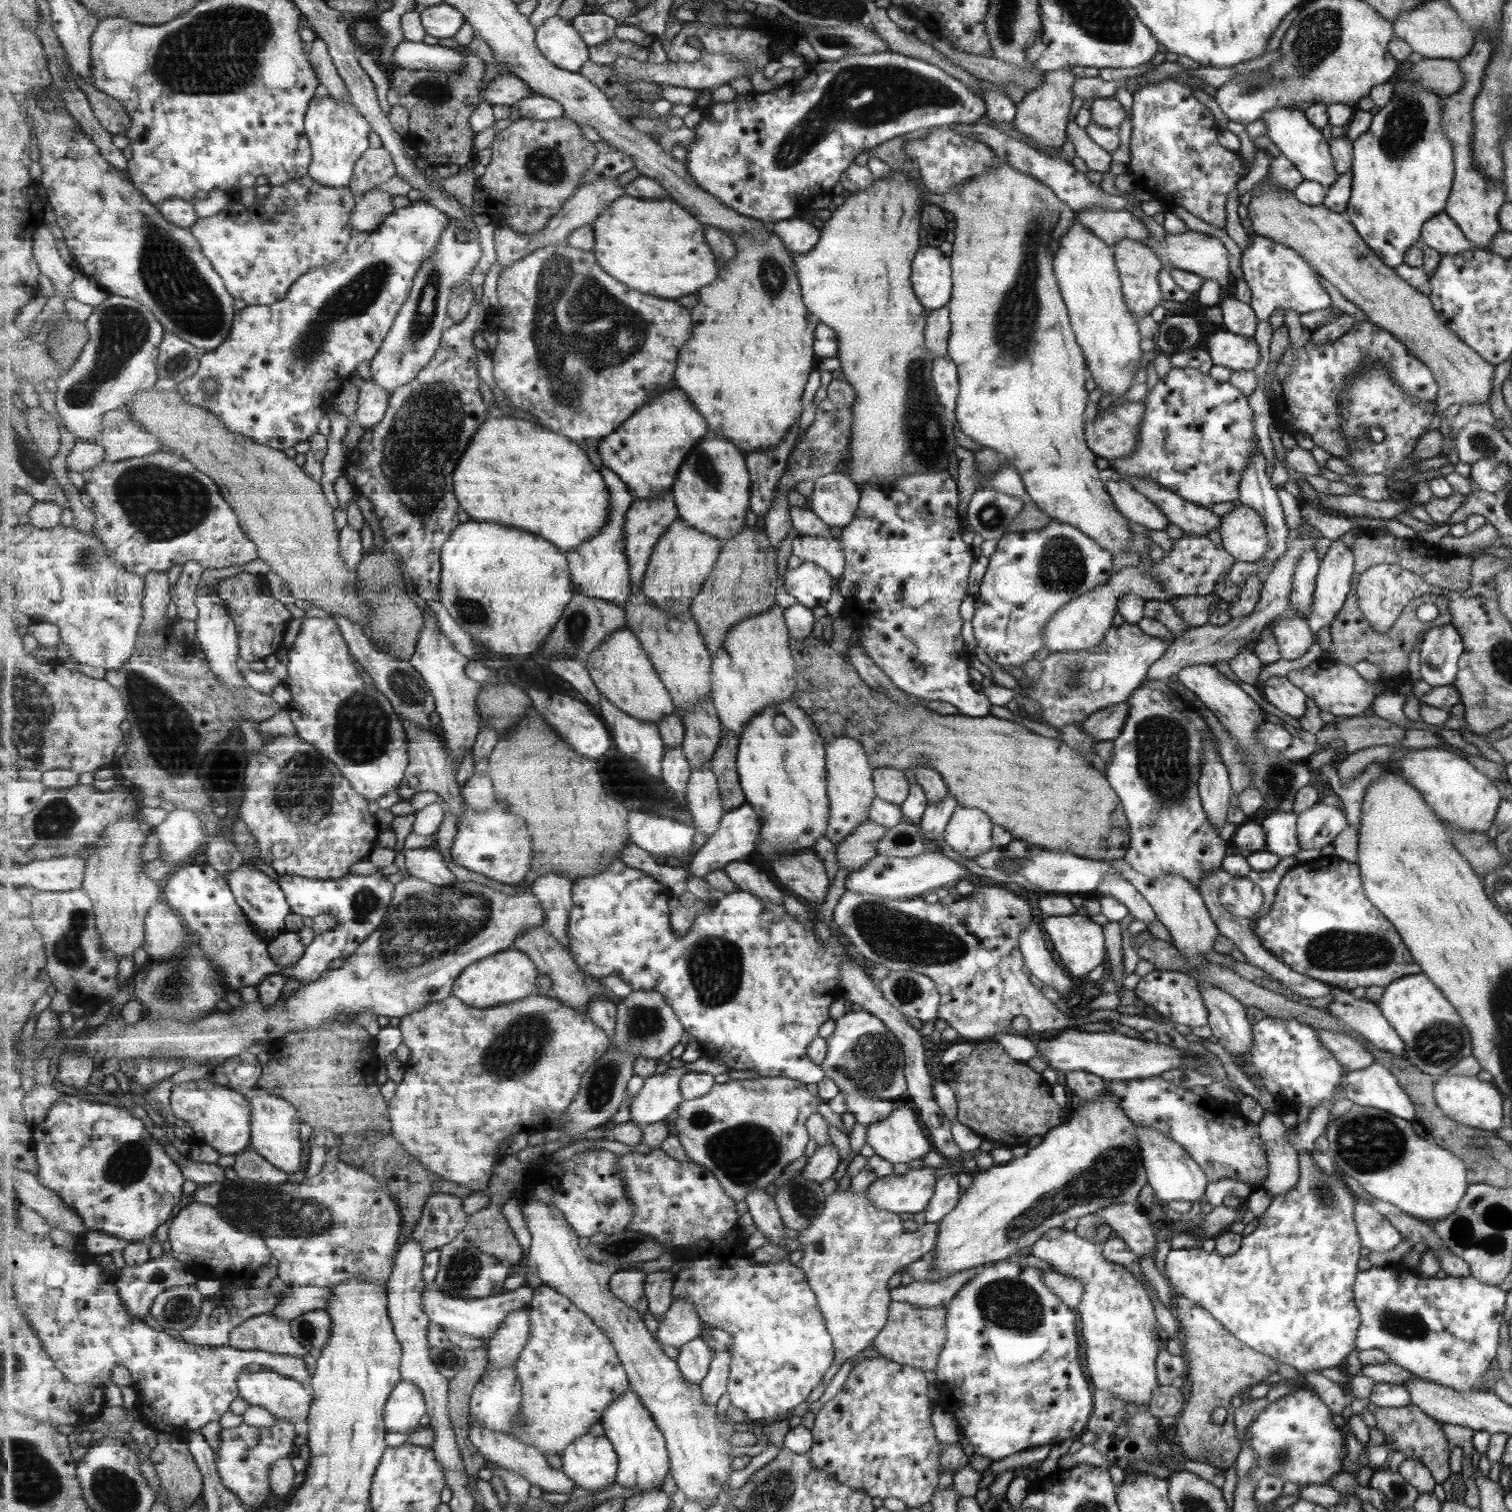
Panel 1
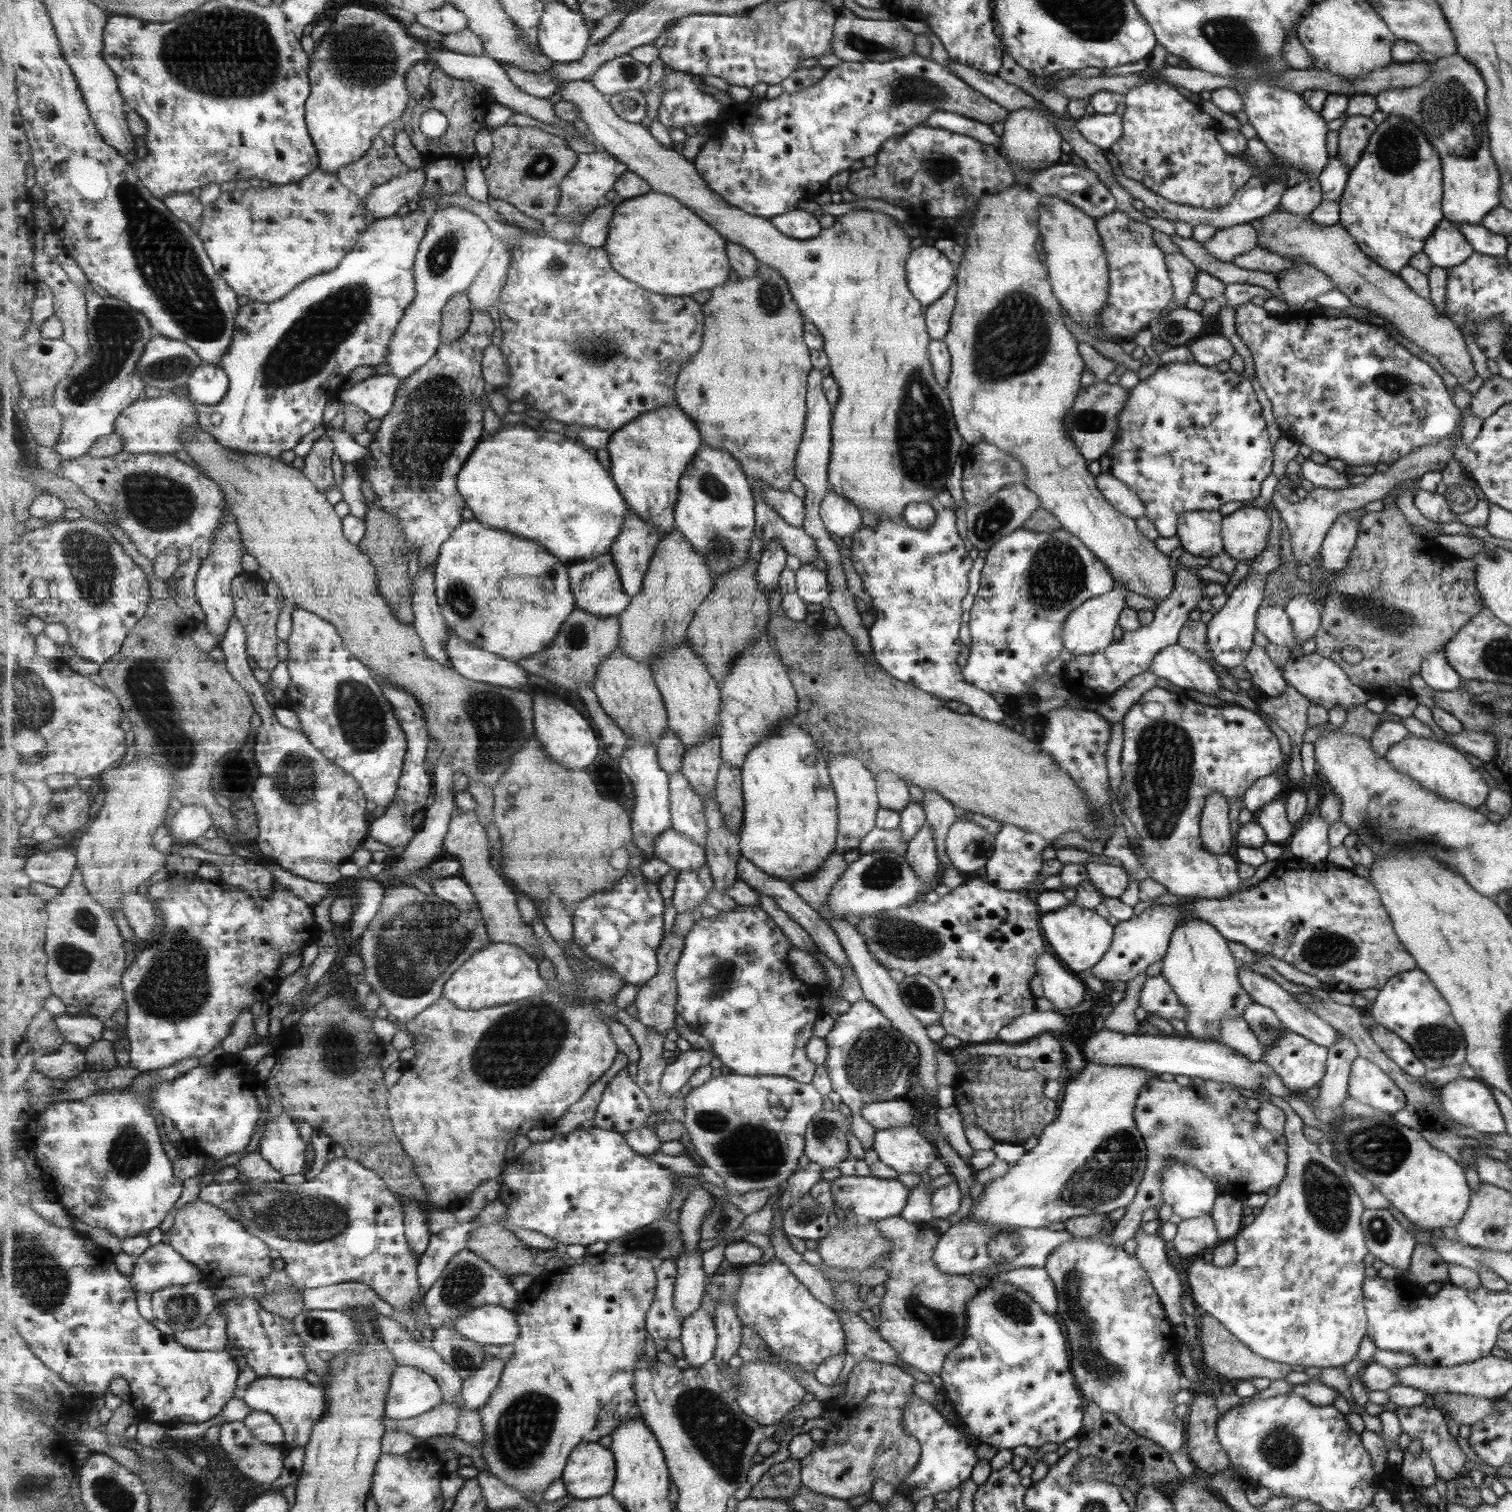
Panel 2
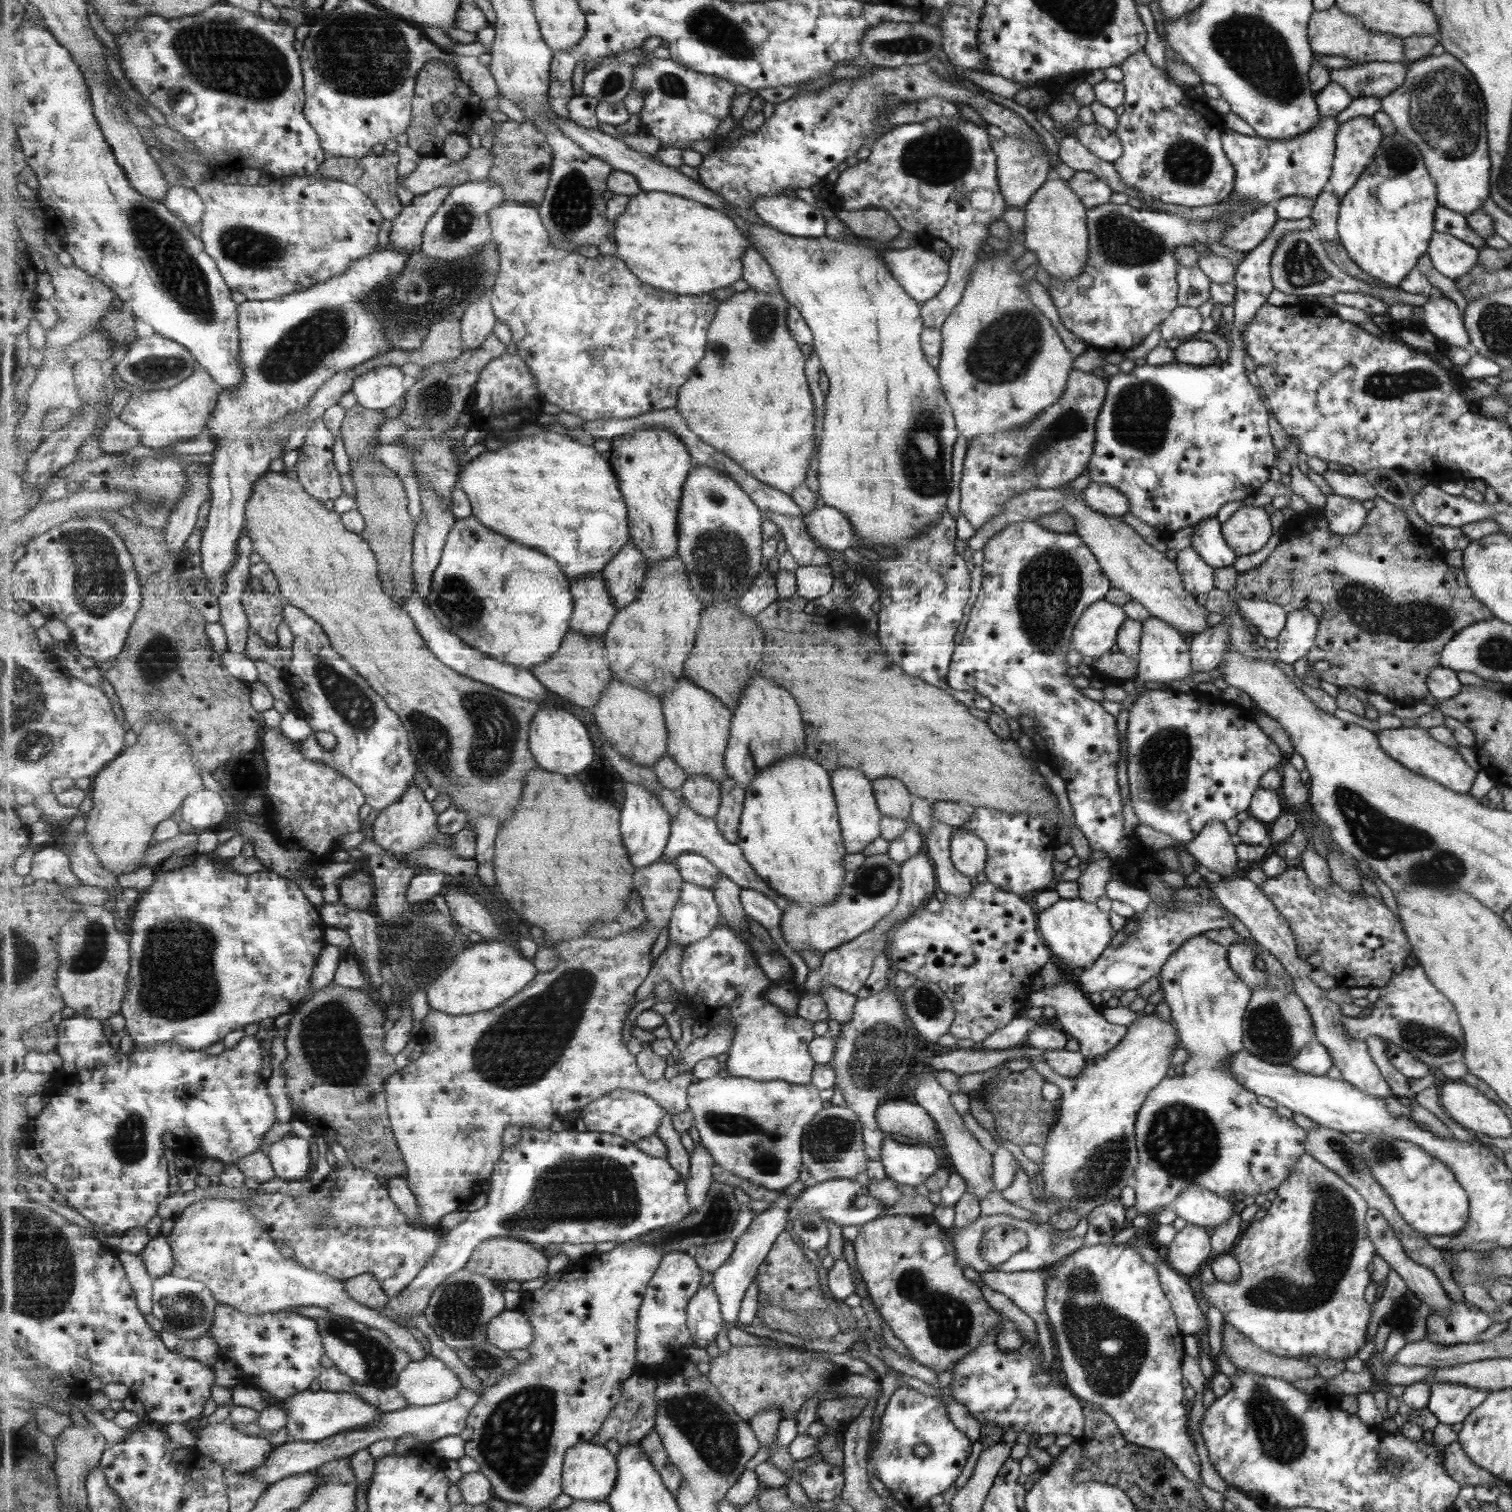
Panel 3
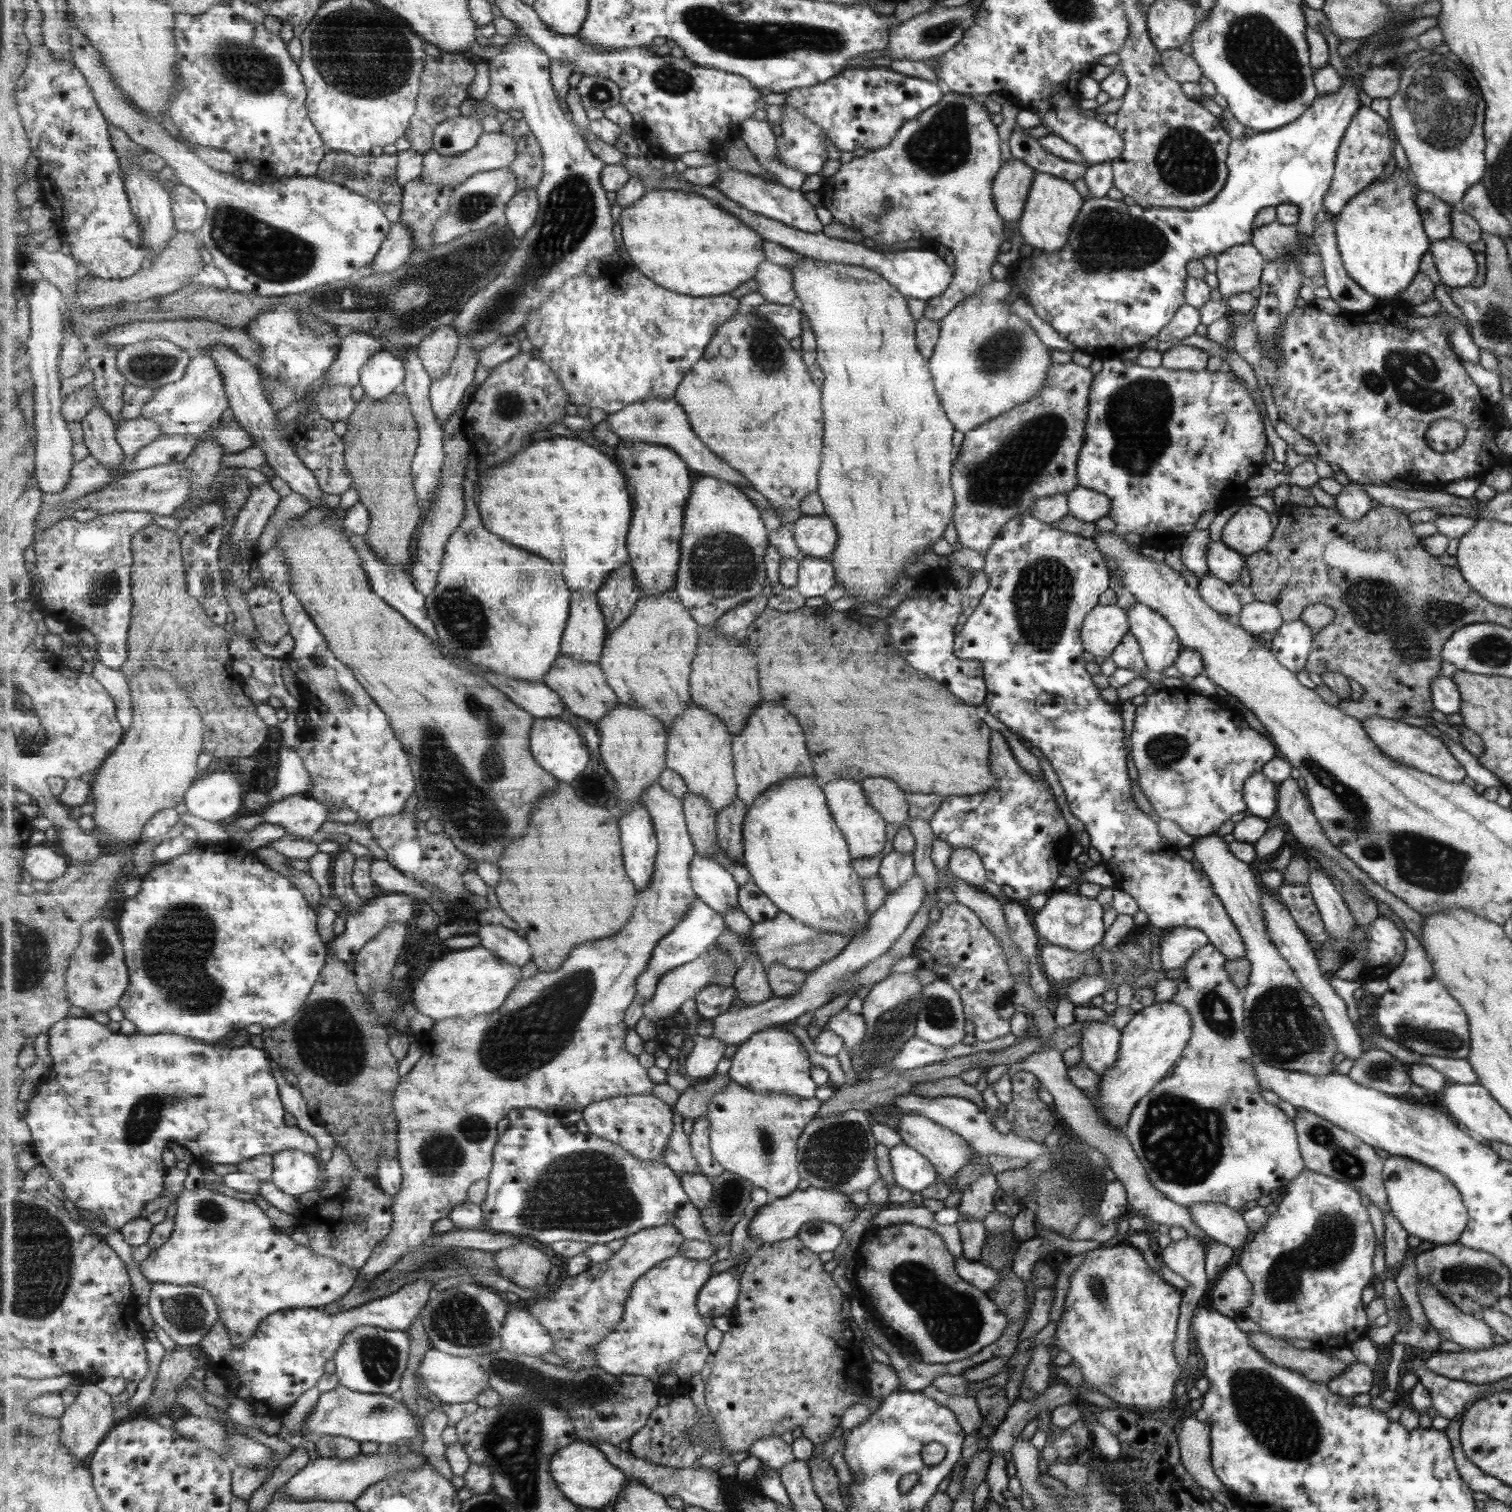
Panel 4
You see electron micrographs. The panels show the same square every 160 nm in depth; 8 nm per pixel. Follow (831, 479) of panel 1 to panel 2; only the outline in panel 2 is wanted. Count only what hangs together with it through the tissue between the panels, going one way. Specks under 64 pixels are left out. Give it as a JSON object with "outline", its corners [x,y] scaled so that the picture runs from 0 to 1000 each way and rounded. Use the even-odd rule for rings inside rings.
{"outline":[[[548,324],[542,332],[542,341],[546,351],[561,358],[569,349],[570,339],[559,328]]]}

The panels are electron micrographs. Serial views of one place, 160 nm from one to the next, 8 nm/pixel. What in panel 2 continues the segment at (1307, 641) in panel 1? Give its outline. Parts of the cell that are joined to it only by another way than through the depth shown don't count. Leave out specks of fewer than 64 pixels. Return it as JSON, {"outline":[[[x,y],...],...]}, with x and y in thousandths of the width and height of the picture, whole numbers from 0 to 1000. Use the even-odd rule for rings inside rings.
{"outline":[[[836,397],[831,401],[829,415],[834,418],[841,426],[851,428],[856,426],[854,422],[854,414],[849,401],[839,400]]]}

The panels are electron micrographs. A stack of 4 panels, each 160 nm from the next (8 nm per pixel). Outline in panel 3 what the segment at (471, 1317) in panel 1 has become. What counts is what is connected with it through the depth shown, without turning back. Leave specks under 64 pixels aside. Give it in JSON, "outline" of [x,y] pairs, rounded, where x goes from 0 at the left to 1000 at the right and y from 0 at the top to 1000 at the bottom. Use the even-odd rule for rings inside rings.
{"outline":[[[335,866],[324,874],[323,888],[333,894],[349,892],[354,884],[351,874],[343,866]]]}

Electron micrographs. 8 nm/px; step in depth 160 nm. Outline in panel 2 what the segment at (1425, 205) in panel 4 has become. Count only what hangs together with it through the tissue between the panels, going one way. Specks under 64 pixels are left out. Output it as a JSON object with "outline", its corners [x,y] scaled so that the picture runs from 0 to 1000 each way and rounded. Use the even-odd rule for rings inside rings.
{"outline":[[[962,148],[964,151],[967,153],[968,157],[972,160],[974,167],[986,170],[995,169],[997,161],[995,156],[987,155],[983,151],[973,148]]]}

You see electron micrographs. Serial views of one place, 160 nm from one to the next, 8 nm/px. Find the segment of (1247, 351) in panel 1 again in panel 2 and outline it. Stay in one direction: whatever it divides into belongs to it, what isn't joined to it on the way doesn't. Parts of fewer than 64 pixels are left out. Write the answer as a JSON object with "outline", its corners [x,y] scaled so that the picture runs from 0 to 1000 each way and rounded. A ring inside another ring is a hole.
{"outline":[[[808,221],[790,224],[784,229],[789,238],[796,243],[803,243],[806,239],[812,239],[816,233],[814,227]]]}

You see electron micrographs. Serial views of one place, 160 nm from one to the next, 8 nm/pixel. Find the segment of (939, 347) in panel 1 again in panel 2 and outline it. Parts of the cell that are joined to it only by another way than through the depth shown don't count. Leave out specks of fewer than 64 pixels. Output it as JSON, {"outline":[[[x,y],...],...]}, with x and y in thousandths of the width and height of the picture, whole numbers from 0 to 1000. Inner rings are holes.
{"outline":[[[629,187],[628,190],[618,200],[613,203],[612,215],[615,225],[625,224],[628,218],[628,210],[630,208],[633,190]]]}

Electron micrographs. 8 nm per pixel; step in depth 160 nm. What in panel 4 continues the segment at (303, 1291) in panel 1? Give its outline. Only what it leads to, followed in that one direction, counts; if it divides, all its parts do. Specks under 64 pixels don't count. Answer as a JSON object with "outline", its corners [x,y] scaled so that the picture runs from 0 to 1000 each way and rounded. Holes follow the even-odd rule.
{"outline":[[[436,517],[431,519],[429,523],[425,526],[425,530],[427,532],[428,536],[430,537],[431,541],[433,543],[433,548],[435,551],[435,567],[434,570],[434,576],[433,578],[433,583],[425,589],[422,589],[421,599],[419,602],[419,605],[417,607],[416,611],[409,618],[401,620],[401,622],[394,622],[394,623],[388,623],[382,626],[380,630],[378,630],[376,635],[368,642],[359,643],[357,642],[351,647],[346,647],[343,649],[342,652],[338,655],[335,663],[330,667],[329,669],[325,669],[323,671],[317,671],[315,673],[306,674],[304,673],[300,673],[298,674],[292,675],[292,676],[286,677],[284,680],[284,689],[278,691],[280,697],[278,698],[277,702],[274,704],[272,708],[268,712],[265,713],[264,718],[262,720],[262,726],[261,726],[261,737],[263,739],[263,757],[264,757],[264,769],[266,769],[267,772],[267,783],[263,792],[261,792],[261,809],[258,817],[255,817],[250,825],[247,827],[247,829],[243,833],[242,837],[238,839],[237,847],[239,848],[245,848],[248,844],[251,844],[252,841],[259,840],[266,831],[271,827],[275,827],[280,823],[286,821],[286,810],[289,807],[296,806],[300,802],[304,796],[308,796],[310,792],[310,786],[313,783],[315,782],[319,779],[323,779],[327,770],[327,761],[329,759],[329,751],[327,745],[330,741],[335,739],[335,737],[343,733],[352,733],[356,733],[363,737],[365,739],[373,740],[376,735],[385,735],[388,731],[391,729],[396,729],[397,728],[401,728],[404,726],[409,725],[417,725],[417,724],[431,724],[433,716],[428,712],[428,706],[423,703],[423,700],[417,697],[415,694],[413,687],[415,687],[415,677],[414,669],[416,666],[419,663],[422,657],[422,647],[427,642],[427,639],[429,638],[429,634],[432,632],[432,628],[436,624],[436,622],[441,618],[443,618],[448,614],[448,612],[452,608],[452,606],[458,601],[460,596],[462,595],[462,591],[458,585],[457,582],[457,573],[460,563],[455,545],[454,543],[454,538],[452,536],[452,529],[448,528],[445,525],[440,523]]]}

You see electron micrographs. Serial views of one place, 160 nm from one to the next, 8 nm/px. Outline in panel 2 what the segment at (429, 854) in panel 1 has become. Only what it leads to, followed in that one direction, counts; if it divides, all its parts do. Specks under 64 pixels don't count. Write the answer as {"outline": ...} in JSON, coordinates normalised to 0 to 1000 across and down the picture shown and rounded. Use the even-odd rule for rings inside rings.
{"outline":[[[305,579],[286,581],[284,584],[288,592],[293,594],[293,595],[298,596],[304,603],[309,604],[316,601],[316,595],[313,588]]]}

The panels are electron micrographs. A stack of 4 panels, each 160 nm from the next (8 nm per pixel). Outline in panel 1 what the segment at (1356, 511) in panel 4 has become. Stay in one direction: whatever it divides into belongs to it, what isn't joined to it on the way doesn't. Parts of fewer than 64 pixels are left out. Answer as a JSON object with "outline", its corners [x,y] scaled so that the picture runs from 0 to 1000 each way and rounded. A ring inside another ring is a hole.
{"outline":[[[882,356],[875,369],[872,371],[872,378],[870,382],[870,388],[868,400],[864,408],[864,414],[868,422],[874,414],[879,414],[882,408],[884,408],[886,401],[890,396],[893,390],[893,382],[896,375],[896,368],[893,362],[890,361],[886,356]]]}

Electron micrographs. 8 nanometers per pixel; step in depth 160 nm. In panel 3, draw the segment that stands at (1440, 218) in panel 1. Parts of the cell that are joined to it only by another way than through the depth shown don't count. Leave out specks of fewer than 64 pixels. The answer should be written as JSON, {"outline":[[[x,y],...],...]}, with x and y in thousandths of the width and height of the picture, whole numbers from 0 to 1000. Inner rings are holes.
{"outline":[[[948,153],[943,169],[952,181],[962,187],[977,174],[978,165],[956,153]]]}

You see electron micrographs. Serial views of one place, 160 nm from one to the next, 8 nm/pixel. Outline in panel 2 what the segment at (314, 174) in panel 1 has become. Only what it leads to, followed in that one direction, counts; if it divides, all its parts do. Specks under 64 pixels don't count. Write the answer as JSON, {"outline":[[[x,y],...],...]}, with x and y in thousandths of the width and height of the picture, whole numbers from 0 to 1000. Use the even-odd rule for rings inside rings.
{"outline":[[[240,4],[224,5],[220,18],[205,36],[206,60],[202,67],[202,80],[211,100],[212,113],[223,115],[224,111],[239,106],[256,82],[266,79],[271,67],[269,48],[274,42],[283,40],[283,32],[282,28],[274,25],[269,17],[256,7]]]}

